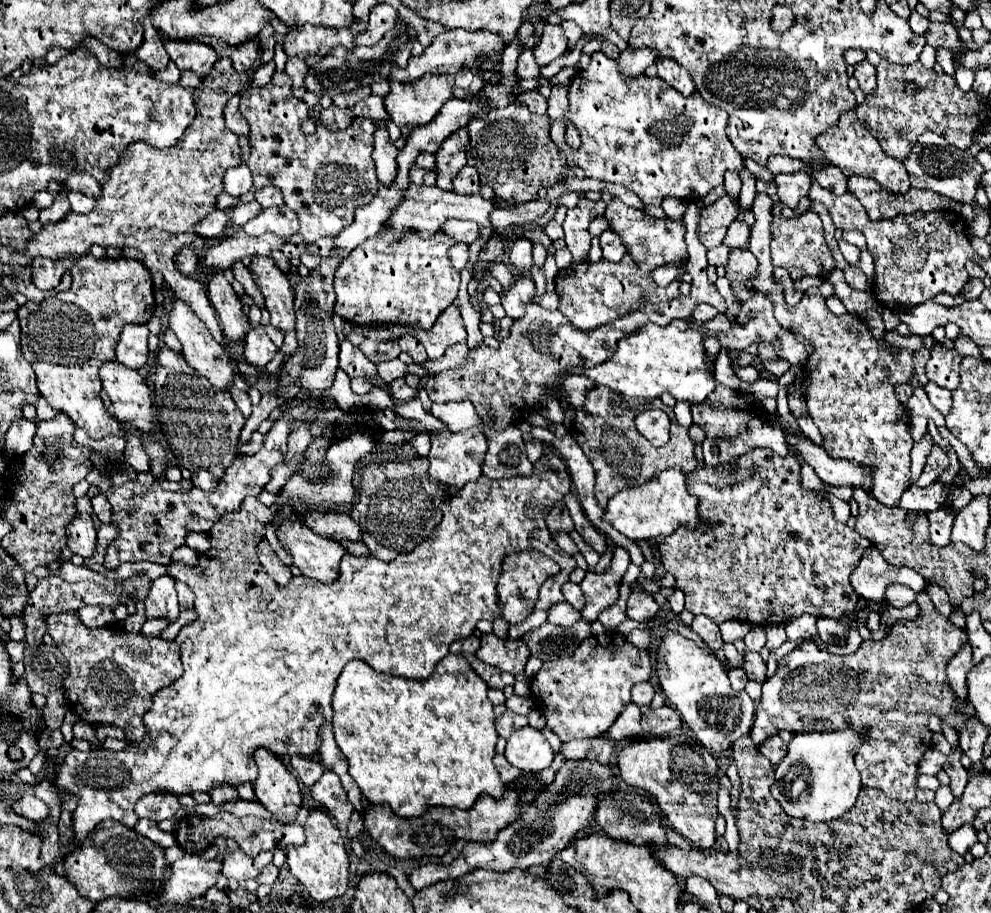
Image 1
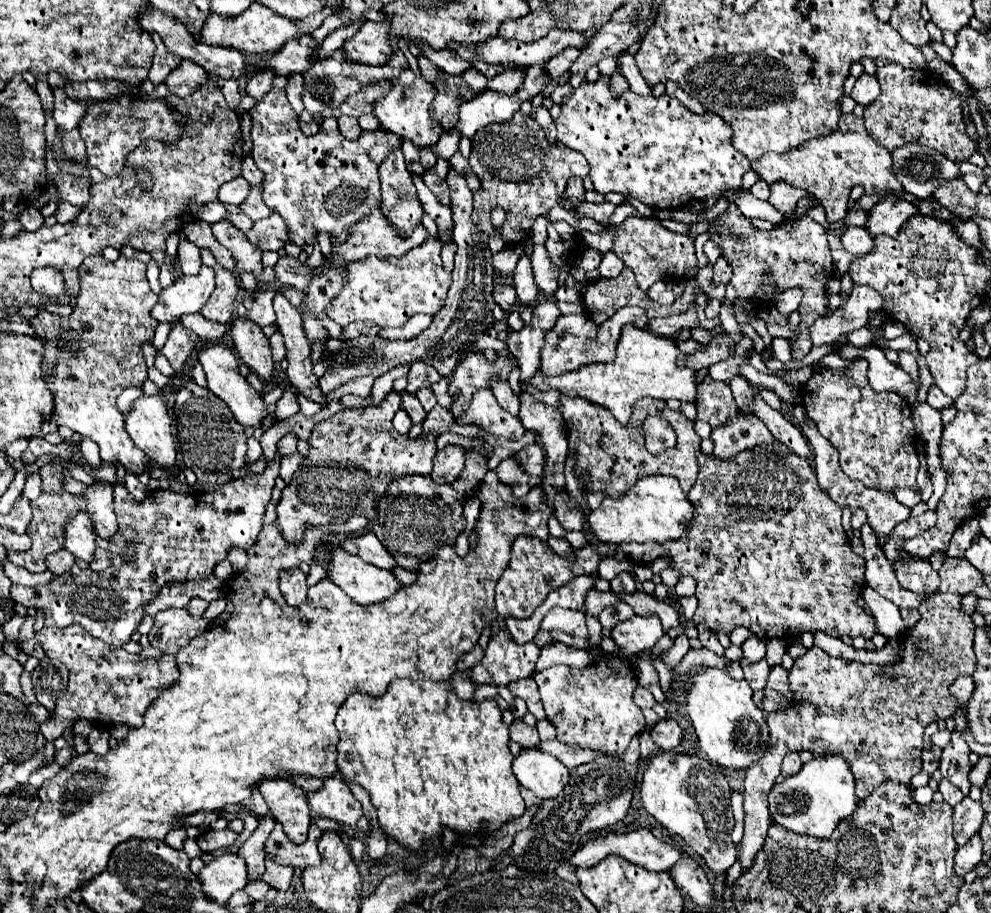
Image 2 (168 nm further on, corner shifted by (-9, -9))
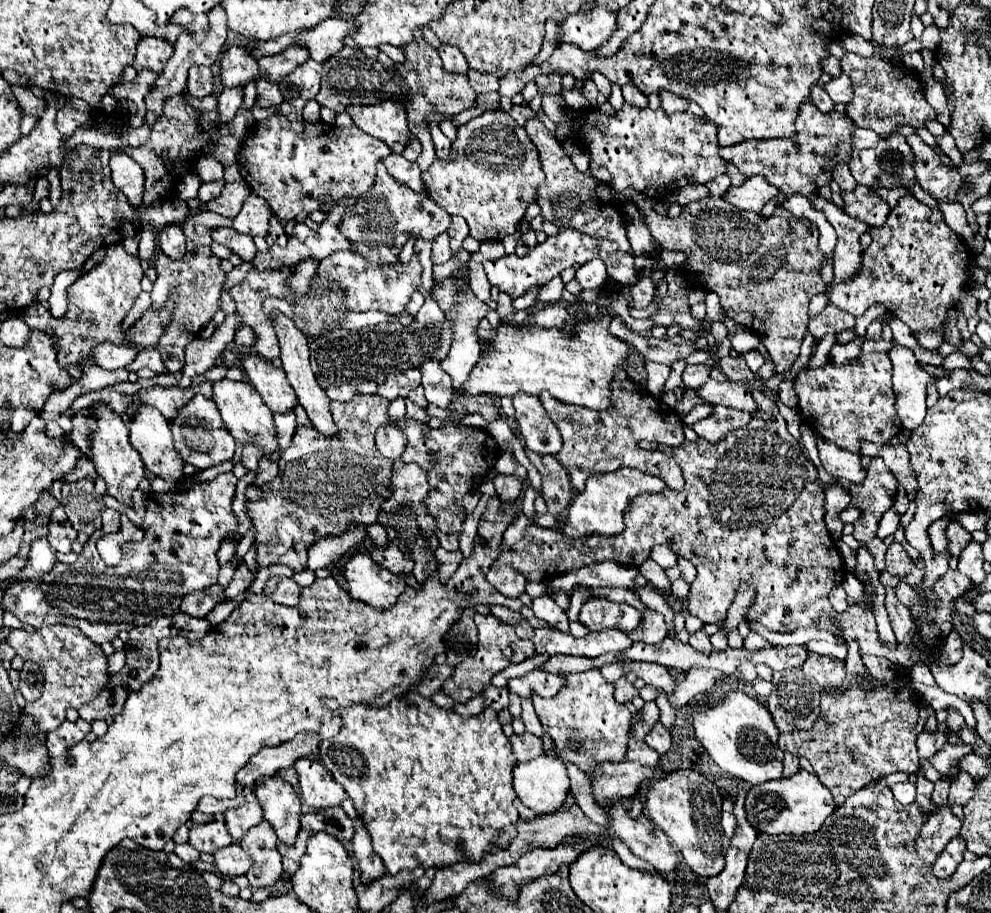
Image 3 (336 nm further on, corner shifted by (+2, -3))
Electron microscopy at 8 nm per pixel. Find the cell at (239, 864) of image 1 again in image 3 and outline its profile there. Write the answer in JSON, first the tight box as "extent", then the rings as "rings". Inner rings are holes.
{"extent":[225,787,263,841],"rings":[[[245,787],[243,789],[243,795],[245,795],[245,803],[237,809],[227,809],[225,811],[225,825],[229,835],[237,841],[241,839],[241,835],[245,835],[245,831],[249,831],[249,827],[257,825],[263,815],[261,815],[261,807],[255,799],[255,793],[253,789]]]}

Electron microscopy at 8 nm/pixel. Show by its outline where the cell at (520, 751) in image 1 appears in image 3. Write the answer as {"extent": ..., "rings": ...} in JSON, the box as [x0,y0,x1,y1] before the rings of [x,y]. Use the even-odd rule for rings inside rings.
{"extent":[513,755,571,815],"rings":[[[539,755],[529,763],[519,763],[513,769],[515,791],[525,807],[535,815],[549,815],[563,807],[571,781],[565,765],[549,755]]]}

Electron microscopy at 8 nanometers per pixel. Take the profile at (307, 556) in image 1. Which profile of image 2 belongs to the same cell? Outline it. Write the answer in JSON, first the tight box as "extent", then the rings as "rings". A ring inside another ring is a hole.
{"extent":[324,547,400,605],"rings":[[[340,547],[330,549],[330,561],[326,561],[324,569],[326,579],[360,605],[380,603],[400,587],[390,571],[374,567]]]}

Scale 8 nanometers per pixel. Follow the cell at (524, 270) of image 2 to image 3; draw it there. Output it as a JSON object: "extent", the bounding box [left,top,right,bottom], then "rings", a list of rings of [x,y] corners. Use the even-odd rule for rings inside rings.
{"extent":[497,293,513,321],"rings":[[[499,293],[499,299],[497,299],[497,313],[499,313],[501,321],[505,321],[509,315],[513,315],[511,299],[509,299],[505,293]]]}

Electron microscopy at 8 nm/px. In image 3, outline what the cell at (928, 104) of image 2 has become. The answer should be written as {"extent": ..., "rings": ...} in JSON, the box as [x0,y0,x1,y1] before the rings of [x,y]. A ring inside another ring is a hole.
{"extent":[841,53,935,135],"rings":[[[847,53],[841,59],[841,71],[849,75],[853,85],[853,99],[847,103],[847,115],[857,127],[869,127],[877,135],[893,133],[897,127],[911,125],[913,129],[925,127],[927,119],[935,119],[933,107],[925,101],[923,93],[913,95],[913,73],[905,67],[885,63],[881,59],[865,59],[855,53]]]}

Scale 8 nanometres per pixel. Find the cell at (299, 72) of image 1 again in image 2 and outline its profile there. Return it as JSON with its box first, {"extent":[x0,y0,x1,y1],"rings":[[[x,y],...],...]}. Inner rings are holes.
{"extent":[286,73,304,113],"rings":[[[292,73],[292,77],[288,79],[288,85],[286,85],[286,97],[292,103],[296,113],[304,111],[302,91],[304,91],[304,75],[302,73]]]}

